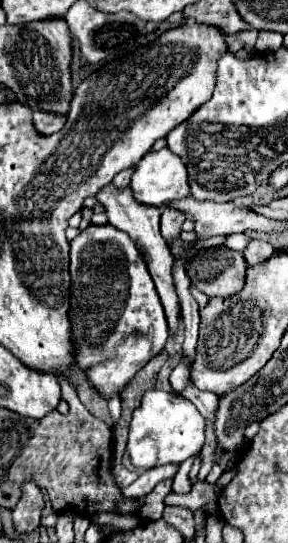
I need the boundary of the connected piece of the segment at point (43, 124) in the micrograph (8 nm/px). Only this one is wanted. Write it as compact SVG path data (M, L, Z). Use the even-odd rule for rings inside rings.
M33 111L33 125L41 135L51 135L61 131L65 117L61 115L47 115L45 111Z

